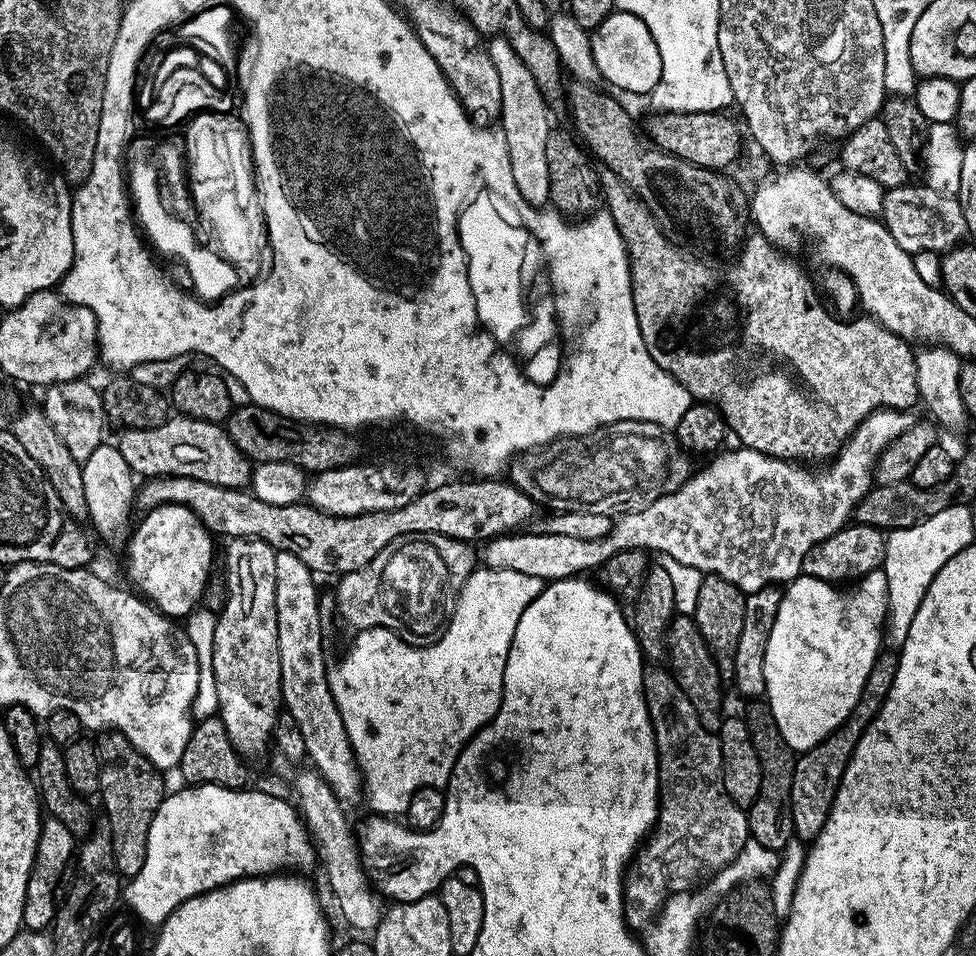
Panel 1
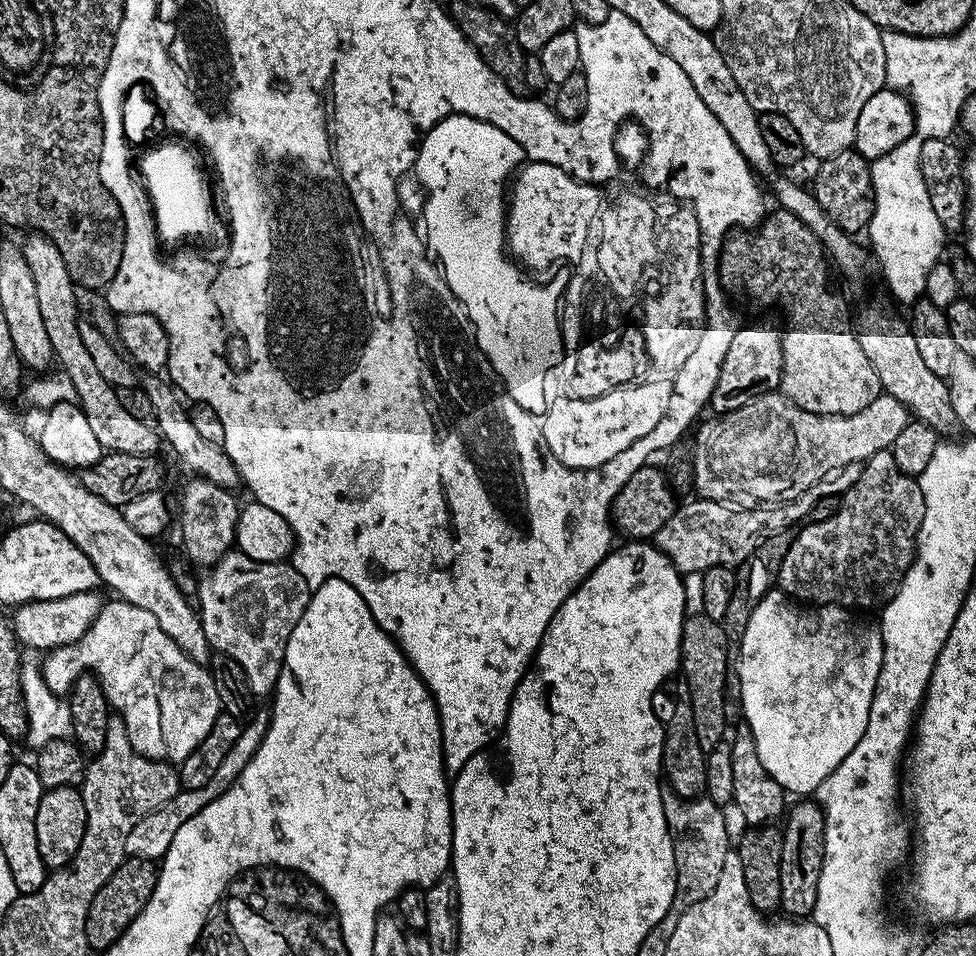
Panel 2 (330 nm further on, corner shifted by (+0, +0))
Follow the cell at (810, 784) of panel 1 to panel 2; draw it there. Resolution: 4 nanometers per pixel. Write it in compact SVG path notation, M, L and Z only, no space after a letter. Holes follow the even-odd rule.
M804 798L787 809L782 824L782 894L780 908L789 917L808 918L818 902L818 878L822 878L824 861L824 809L812 798ZM788 820L788 821L787 821ZM785 823L785 824L784 824Z

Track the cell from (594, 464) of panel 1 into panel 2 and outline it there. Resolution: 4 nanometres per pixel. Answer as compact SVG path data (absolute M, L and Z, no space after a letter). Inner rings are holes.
M769 390L746 406L717 415L715 419L716 428L710 428L714 430L714 434L710 434L710 448L706 448L710 480L703 499L722 500L733 506L754 508L784 504L787 500L798 498L810 490L810 486L839 472L847 464L860 464L874 454L891 449L894 438L898 438L898 434L902 434L908 425L910 413L902 402L898 402L898 398L881 394L874 398L874 402L870 402L870 406L866 406L866 410L858 410L858 414L819 416L802 410L779 391Z

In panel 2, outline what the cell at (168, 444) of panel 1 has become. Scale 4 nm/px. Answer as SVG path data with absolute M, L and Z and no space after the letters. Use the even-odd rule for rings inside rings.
M28 234L22 243L22 251L26 258L26 266L30 266L30 274L34 277L34 287L38 293L38 307L42 314L42 323L46 326L46 334L50 338L55 359L59 367L70 376L77 391L75 403L79 404L81 412L86 414L86 422L90 422L90 430L94 430L94 438L98 438L101 449L105 453L121 452L122 454L142 454L151 456L157 451L156 447L162 444L162 437L152 424L138 422L126 414L122 407L120 393L111 384L108 384L94 366L89 351L82 344L79 337L79 324L82 315L76 309L76 293L78 288L66 270L66 262L50 242L50 238L39 234Z

